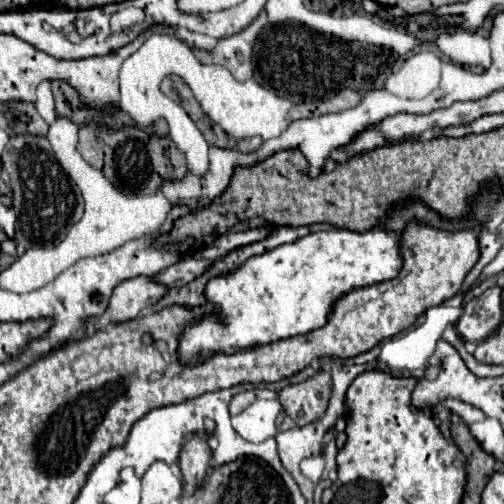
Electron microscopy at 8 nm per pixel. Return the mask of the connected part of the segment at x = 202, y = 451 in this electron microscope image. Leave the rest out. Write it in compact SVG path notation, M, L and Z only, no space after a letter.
M192 436L180 452L180 470L182 478L188 484L202 484L210 462L210 446L200 436Z

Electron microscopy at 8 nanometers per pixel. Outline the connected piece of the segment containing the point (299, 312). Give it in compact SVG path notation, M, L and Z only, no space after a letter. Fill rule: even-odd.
M374 226L372 230L364 234L354 234L344 228L332 228L326 232L308 234L292 244L282 244L260 256L250 256L236 270L214 276L206 284L206 298L218 308L222 308L222 312L226 314L226 320L222 322L216 316L206 316L202 322L186 328L178 348L180 362L194 364L196 360L206 360L214 352L232 354L232 352L256 348L262 344L270 344L282 338L290 338L290 336L298 336L298 334L306 334L310 330L322 328L328 320L334 300L338 300L344 292L350 292L360 286L372 286L378 282L394 280L398 276L402 268L400 244L402 244L402 234L388 232L382 226Z

